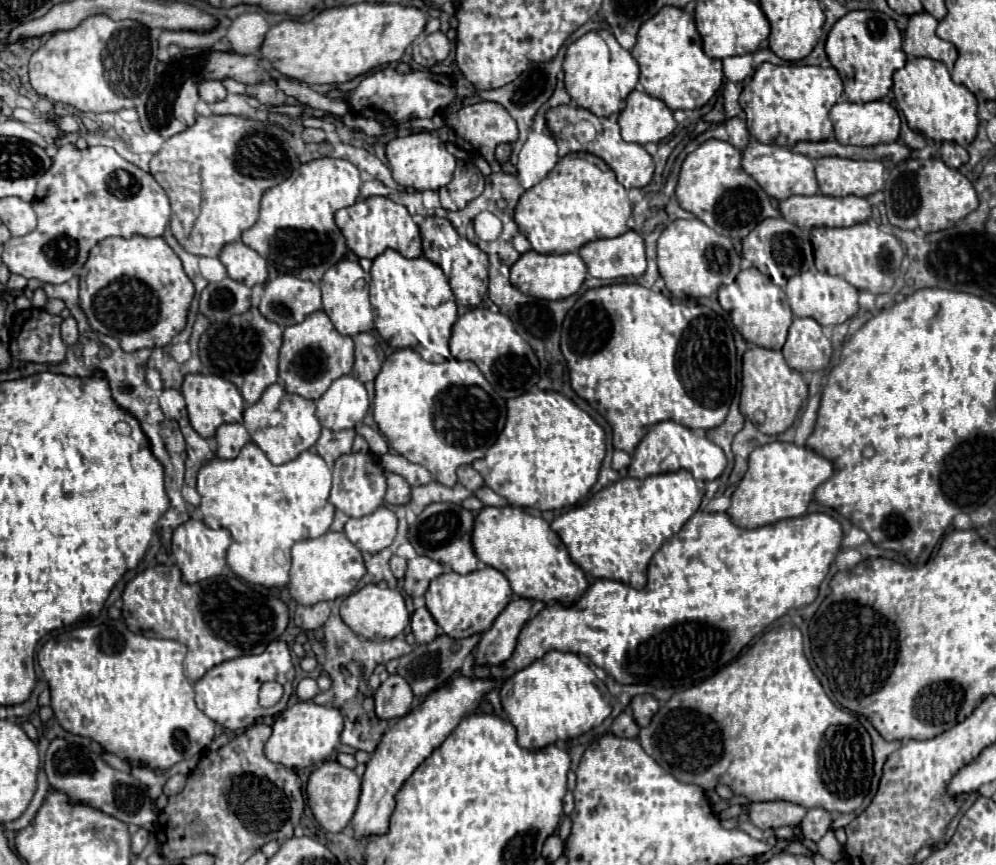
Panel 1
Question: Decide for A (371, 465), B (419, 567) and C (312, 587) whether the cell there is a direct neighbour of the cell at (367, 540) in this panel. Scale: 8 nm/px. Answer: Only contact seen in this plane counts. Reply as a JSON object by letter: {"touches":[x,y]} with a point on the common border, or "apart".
{"A":{"touches":[366,514]},"B":"apart","C":{"touches":[351,542]}}

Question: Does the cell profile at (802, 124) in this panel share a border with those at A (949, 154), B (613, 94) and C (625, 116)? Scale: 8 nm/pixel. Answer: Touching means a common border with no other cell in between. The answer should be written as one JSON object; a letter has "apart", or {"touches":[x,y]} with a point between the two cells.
{"A":"apart","B":"apart","C":"apart"}

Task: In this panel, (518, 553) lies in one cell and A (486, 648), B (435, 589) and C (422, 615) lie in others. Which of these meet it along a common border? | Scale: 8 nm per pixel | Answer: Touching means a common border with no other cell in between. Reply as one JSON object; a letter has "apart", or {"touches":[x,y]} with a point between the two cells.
{"A":{"touches":[524,596]},"B":{"touches":[502,574]},"C":"apart"}

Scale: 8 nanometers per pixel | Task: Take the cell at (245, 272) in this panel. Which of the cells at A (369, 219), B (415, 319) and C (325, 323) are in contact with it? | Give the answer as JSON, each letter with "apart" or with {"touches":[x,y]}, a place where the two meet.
{"A":"apart","B":"apart","C":"apart"}

